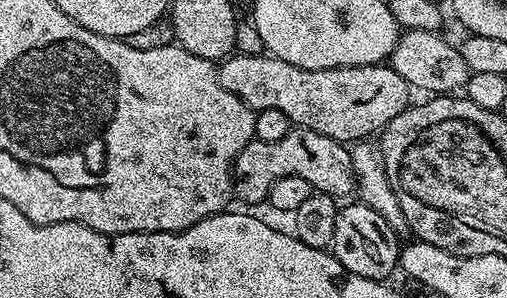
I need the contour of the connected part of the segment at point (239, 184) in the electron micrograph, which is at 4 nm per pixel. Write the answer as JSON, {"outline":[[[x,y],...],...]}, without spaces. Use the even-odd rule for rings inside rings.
{"outline":[[[302,128],[291,129],[289,136],[277,140],[277,144],[265,144],[254,140],[245,144],[245,148],[241,148],[241,152],[235,158],[233,190],[246,202],[261,202],[266,199],[269,188],[273,188],[273,184],[281,180],[281,176],[301,176],[309,180],[312,191],[329,194],[336,200],[346,199],[346,194],[355,190],[355,173],[351,167],[350,149],[329,136],[321,136],[321,132]]]}

